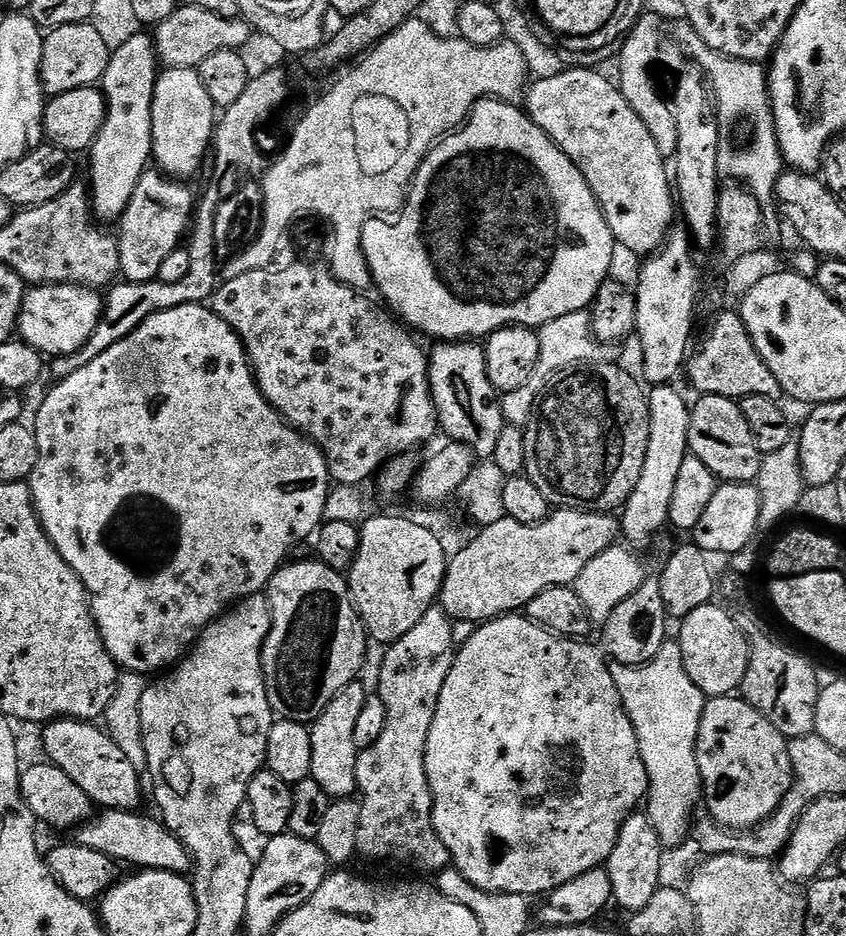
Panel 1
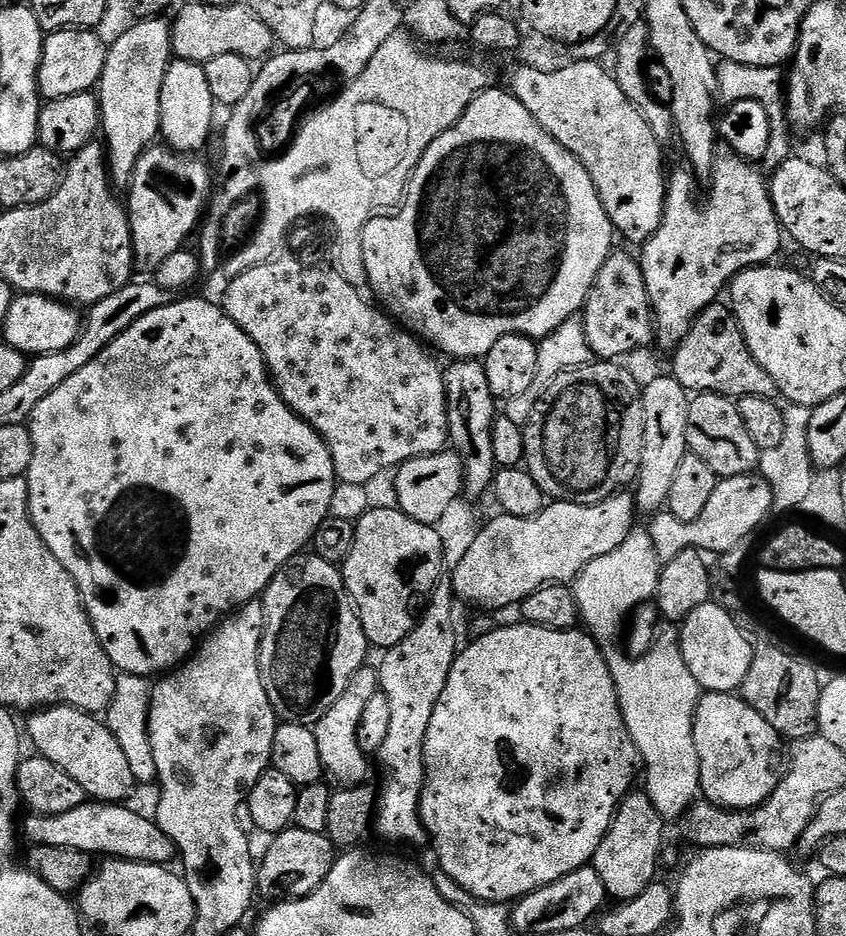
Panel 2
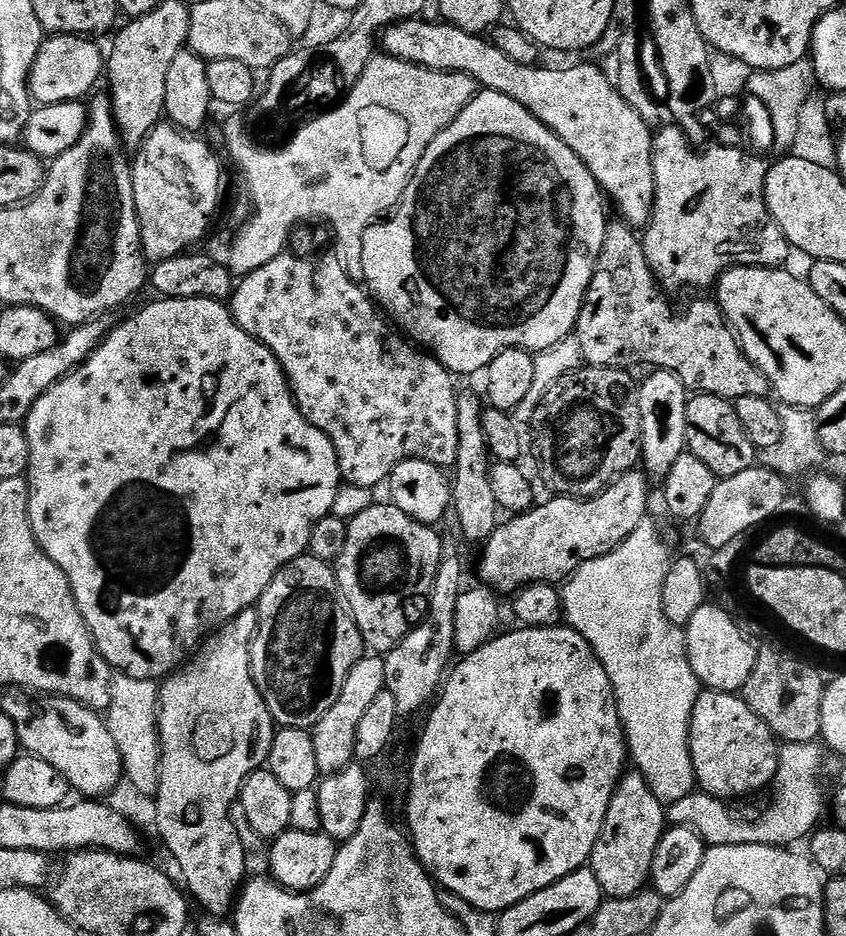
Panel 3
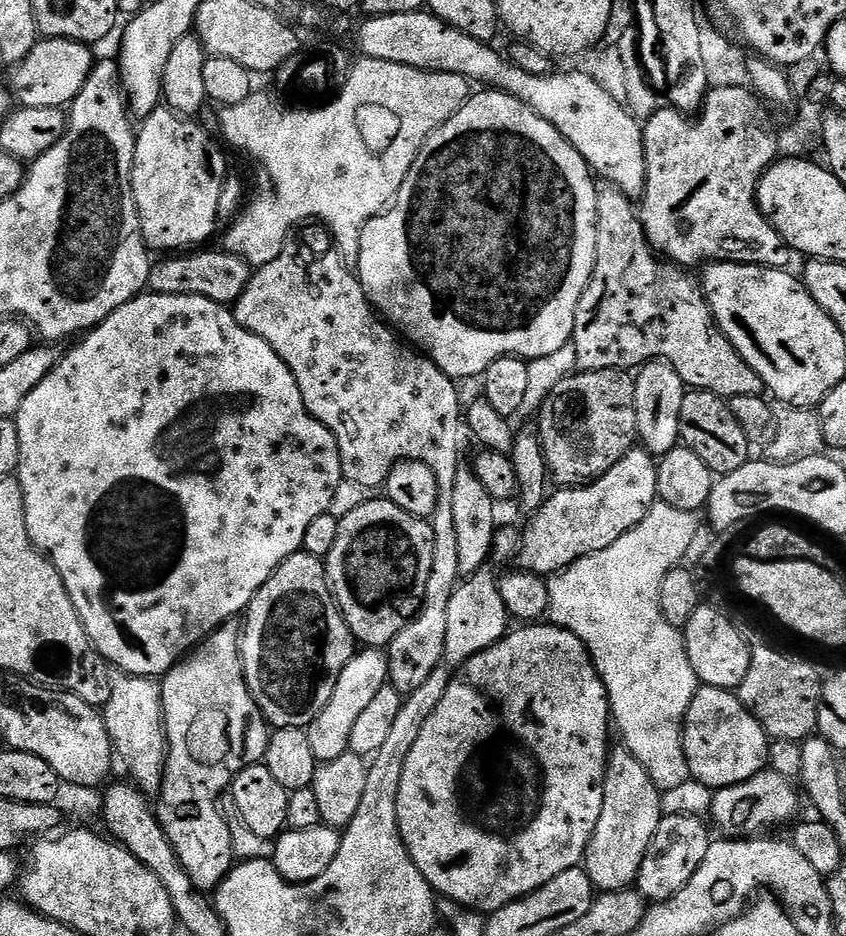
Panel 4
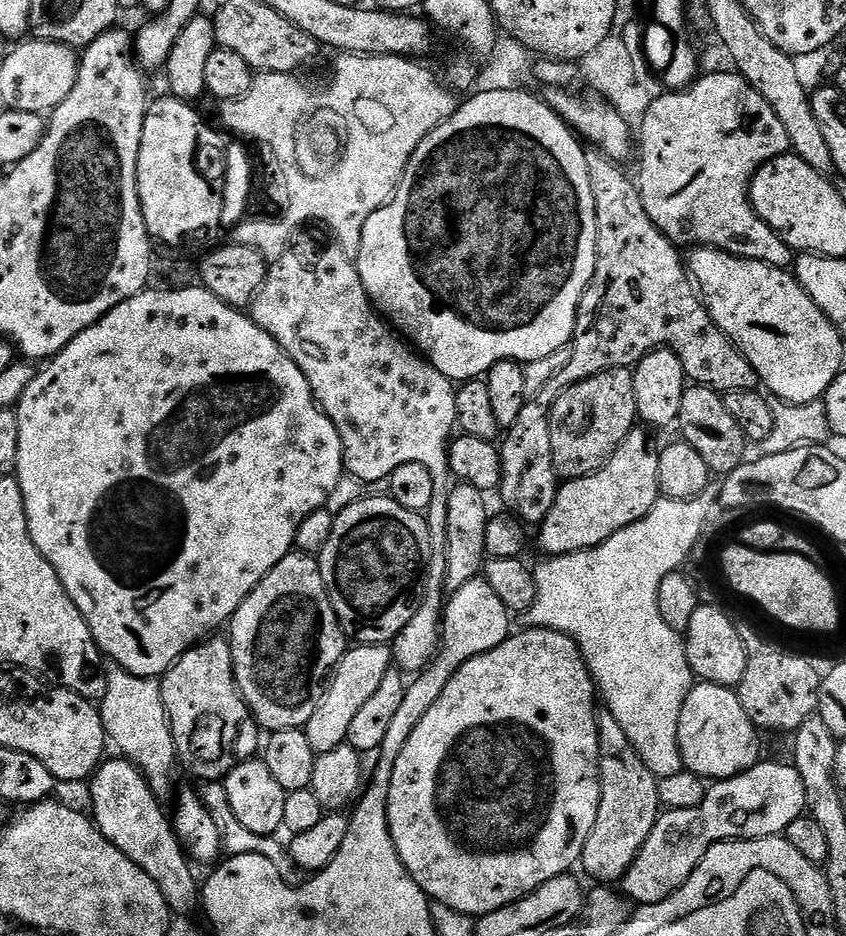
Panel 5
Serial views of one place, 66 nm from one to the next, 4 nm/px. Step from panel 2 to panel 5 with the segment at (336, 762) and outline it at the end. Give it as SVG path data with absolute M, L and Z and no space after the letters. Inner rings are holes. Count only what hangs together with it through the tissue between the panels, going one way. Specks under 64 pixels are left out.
M356 644L349 647L327 681L318 702L318 710L314 710L310 722L306 722L302 729L317 754L334 750L347 741L354 717L362 711L362 705L378 691L378 685L382 678L386 678L393 664L392 650L387 644Z

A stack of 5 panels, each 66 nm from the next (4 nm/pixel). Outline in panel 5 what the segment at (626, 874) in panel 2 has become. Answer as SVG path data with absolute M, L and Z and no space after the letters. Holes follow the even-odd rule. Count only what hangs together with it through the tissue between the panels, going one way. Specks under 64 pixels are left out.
M601 711L596 718L598 726L598 750L600 751L600 805L594 830L586 838L586 846L580 855L580 864L588 876L604 886L620 882L631 864L638 858L643 844L654 830L662 805L658 798L660 780L642 762L632 748L626 730L607 711Z

